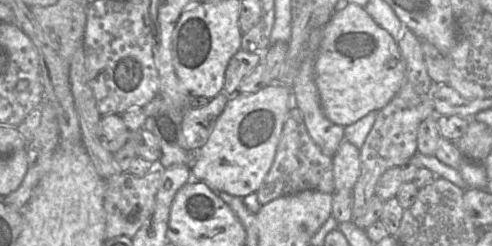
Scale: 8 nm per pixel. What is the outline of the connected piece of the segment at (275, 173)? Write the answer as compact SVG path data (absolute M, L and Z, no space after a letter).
M296 106L288 113L273 164L256 193L259 203L263 206L276 198L304 190L317 190L328 194L334 194L336 191L333 158L324 155L315 144L308 133L302 112Z

